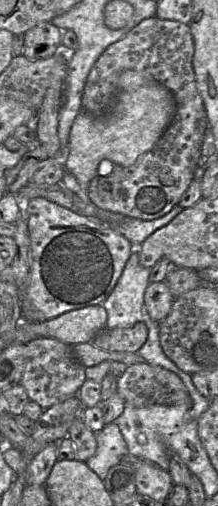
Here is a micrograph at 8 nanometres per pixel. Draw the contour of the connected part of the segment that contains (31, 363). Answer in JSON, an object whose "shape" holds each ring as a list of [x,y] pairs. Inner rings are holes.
{"shape":[[[38,338],[25,344],[24,373],[20,384],[24,387],[29,400],[36,402],[43,410],[78,395],[85,379],[85,367],[73,353],[72,346],[53,338]]]}

